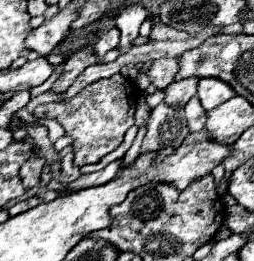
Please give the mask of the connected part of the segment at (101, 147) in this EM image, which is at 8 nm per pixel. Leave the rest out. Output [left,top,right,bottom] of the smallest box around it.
[33,75,139,165]

